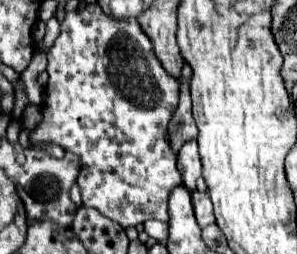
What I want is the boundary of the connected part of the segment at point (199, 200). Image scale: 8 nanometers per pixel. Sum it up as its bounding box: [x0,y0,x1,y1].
[193,191,215,227]

